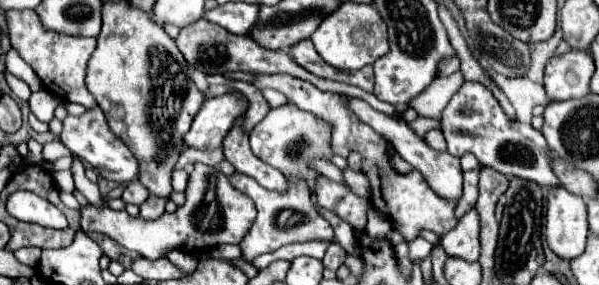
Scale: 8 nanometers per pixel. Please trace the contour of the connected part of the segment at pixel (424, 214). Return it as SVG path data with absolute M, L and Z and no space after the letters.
M225 71L223 75L227 79L233 79L233 81L251 81L259 89L263 89L263 87L277 89L279 93L283 93L289 99L289 103L297 105L303 111L315 113L323 121L329 121L335 129L333 135L331 135L333 151L337 155L343 155L343 157L347 157L349 151L359 151L363 155L363 171L371 181L373 207L379 209L385 217L389 217L393 221L393 229L399 231L403 237L419 237L421 231L432 231L439 233L439 235L445 235L447 231L451 231L457 225L457 217L455 217L457 201L447 203L447 199L439 199L439 195L435 195L431 191L431 187L427 187L427 179L423 179L423 175L419 175L419 171L411 171L407 175L395 173L391 169L389 161L387 161L387 155L385 155L387 141L379 133L375 133L369 125L359 121L349 109L345 109L341 95L319 91L309 81L303 81L303 79L297 79L297 77L291 77L291 75L257 75L257 77L251 77L249 73L243 71Z

